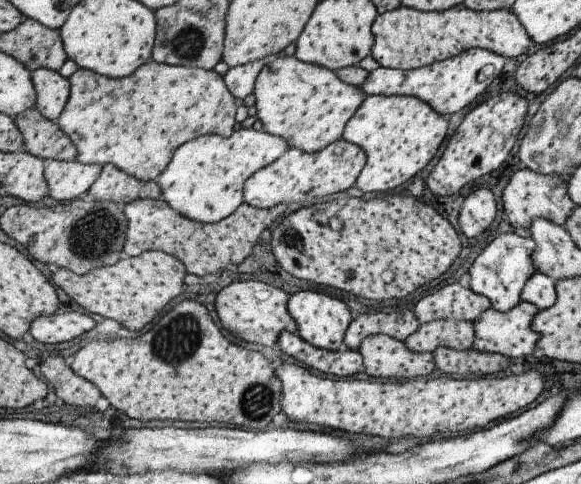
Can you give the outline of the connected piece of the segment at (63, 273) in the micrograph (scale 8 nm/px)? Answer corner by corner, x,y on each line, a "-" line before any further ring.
149,250
134,258
124,256
112,266
94,269
82,276
67,268
59,268
52,280
83,309
95,313
97,318
111,318
131,331
141,331
183,291
186,273
186,265
180,259
161,250

